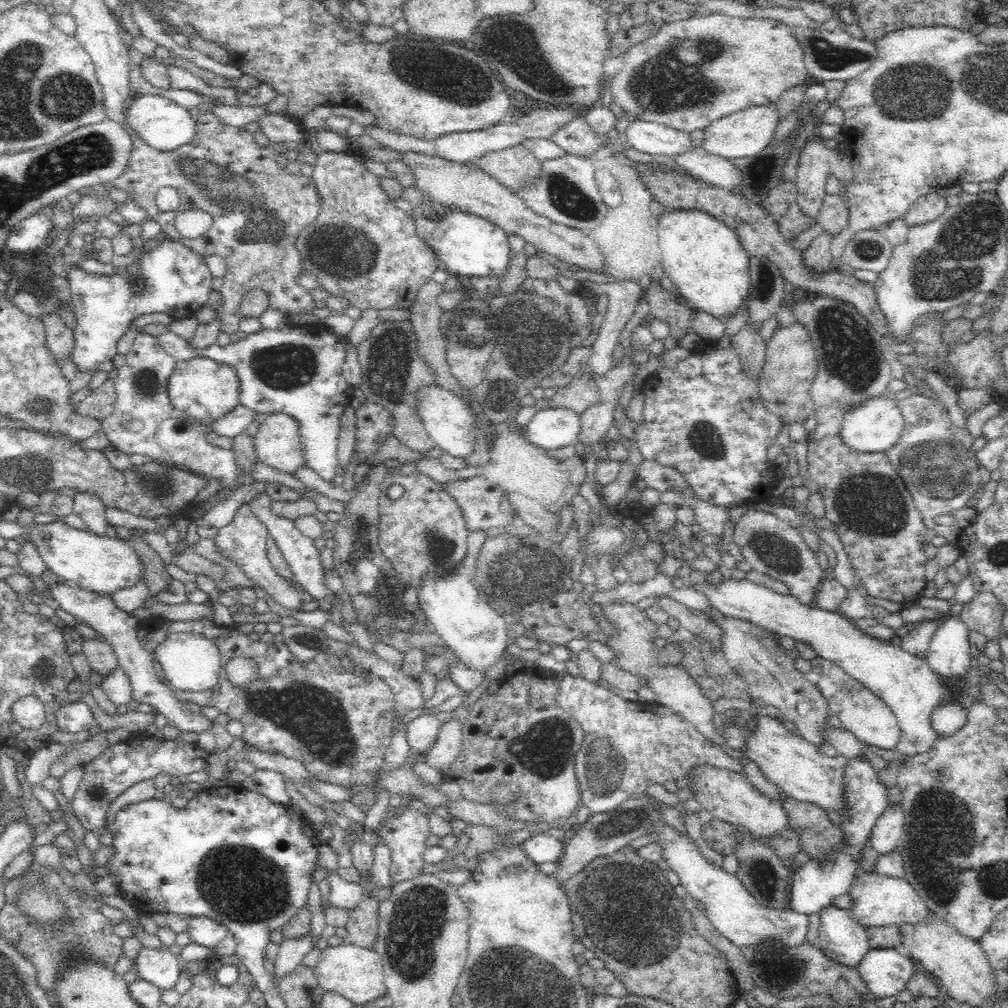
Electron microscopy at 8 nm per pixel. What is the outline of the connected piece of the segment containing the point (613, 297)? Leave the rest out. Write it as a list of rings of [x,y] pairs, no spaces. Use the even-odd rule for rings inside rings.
[[[638,280],[635,281],[622,281],[614,282],[614,284],[596,284],[596,282],[584,282],[579,281],[580,286],[588,286],[596,294],[608,297],[608,306],[607,312],[602,320],[600,328],[600,333],[596,336],[596,341],[592,344],[592,356],[587,362],[586,372],[590,372],[591,378],[594,375],[601,375],[605,372],[608,372],[613,367],[613,354],[616,346],[619,344],[619,337],[622,333],[622,329],[626,326],[626,322],[632,318],[634,314],[634,307],[639,303],[640,298],[642,298],[641,286],[639,285]],[[608,294],[608,295],[607,295]]]

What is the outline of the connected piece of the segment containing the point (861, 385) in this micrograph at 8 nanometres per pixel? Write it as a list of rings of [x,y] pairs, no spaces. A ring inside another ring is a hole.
[[[813,294],[804,301],[798,301],[791,309],[797,322],[808,331],[815,356],[818,358],[817,375],[809,392],[815,404],[817,427],[808,438],[838,435],[843,420],[842,414],[865,400],[882,397],[888,383],[893,380],[890,365],[882,354],[882,340],[880,340],[882,336],[856,308],[830,296]]]

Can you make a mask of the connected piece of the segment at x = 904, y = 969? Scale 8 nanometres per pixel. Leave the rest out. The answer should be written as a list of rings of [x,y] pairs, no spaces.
[[[871,948],[861,961],[856,970],[879,998],[896,996],[916,973],[913,960],[900,954],[898,948]]]

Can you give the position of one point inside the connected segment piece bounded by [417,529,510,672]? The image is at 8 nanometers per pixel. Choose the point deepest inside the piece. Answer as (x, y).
(475, 632)

